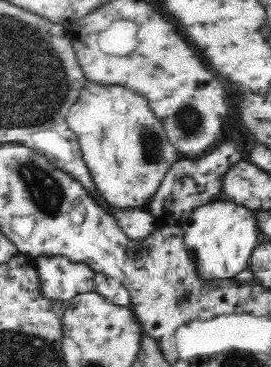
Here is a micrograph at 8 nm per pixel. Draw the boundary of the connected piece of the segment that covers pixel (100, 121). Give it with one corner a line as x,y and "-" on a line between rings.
89,78
82,83
79,97
71,104
66,122
75,133
82,158
85,160
101,196
117,207
141,208
145,200
151,199
161,183
164,173
172,163
181,159
176,147
169,141
162,119
153,113
145,96
125,85
103,85

